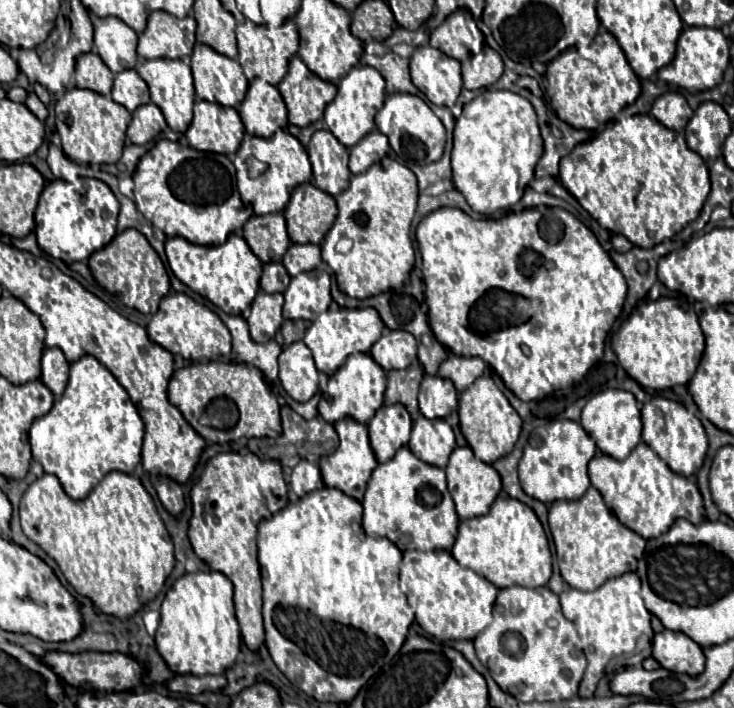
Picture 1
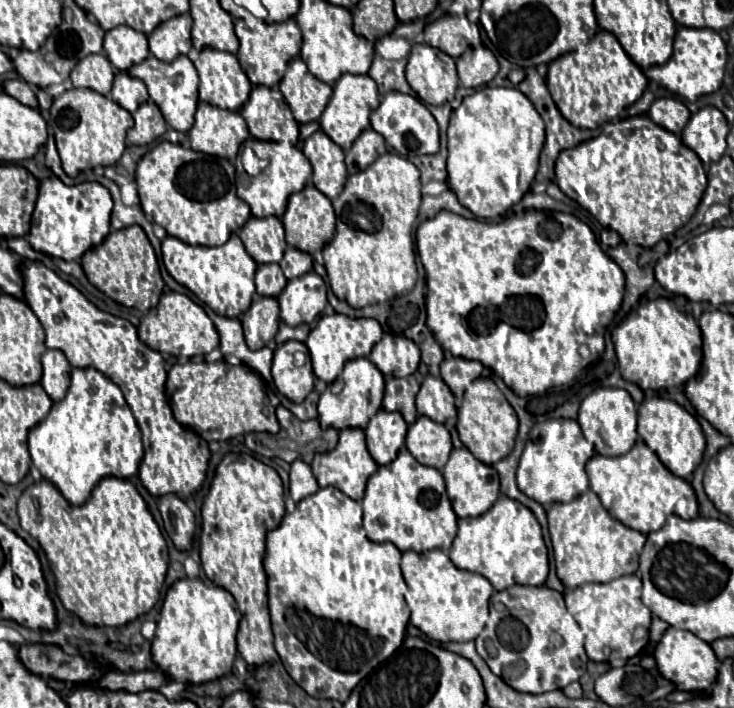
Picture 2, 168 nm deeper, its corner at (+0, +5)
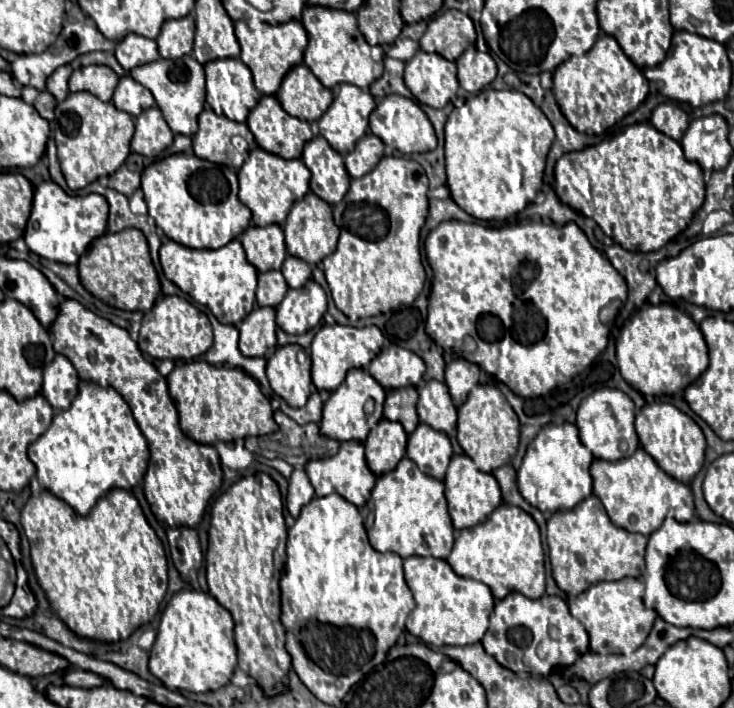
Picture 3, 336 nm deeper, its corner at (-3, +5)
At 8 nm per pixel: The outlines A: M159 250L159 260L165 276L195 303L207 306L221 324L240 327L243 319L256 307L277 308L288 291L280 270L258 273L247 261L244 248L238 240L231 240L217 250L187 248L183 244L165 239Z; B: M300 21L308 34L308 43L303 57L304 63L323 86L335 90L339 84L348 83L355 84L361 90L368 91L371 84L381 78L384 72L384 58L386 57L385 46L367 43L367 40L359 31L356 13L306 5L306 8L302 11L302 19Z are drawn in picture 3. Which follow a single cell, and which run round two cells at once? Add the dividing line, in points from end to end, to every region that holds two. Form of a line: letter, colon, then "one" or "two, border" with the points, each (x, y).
A: two, border (258, 273), (255, 288), (256, 304)
B: one

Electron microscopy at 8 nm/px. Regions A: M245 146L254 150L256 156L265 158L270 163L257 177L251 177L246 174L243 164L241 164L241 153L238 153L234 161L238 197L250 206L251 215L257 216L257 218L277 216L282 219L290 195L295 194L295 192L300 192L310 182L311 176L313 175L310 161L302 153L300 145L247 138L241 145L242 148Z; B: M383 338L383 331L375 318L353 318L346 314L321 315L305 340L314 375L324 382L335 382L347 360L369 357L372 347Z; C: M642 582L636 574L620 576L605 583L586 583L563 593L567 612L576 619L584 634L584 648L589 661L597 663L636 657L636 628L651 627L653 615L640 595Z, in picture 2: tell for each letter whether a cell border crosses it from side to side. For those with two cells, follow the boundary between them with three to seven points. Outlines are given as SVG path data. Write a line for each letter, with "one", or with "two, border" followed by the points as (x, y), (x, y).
A: one
B: one
C: one

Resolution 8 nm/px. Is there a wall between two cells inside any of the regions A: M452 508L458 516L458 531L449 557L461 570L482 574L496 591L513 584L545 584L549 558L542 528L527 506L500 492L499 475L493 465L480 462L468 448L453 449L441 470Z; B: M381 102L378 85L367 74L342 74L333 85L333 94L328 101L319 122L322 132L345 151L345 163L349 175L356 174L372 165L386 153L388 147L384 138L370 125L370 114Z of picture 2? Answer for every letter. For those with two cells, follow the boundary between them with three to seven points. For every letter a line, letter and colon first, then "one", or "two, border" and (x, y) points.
A: two, border (501, 494), (485, 512), (458, 519)
B: two, border (370, 127), (364, 129), (345, 151)

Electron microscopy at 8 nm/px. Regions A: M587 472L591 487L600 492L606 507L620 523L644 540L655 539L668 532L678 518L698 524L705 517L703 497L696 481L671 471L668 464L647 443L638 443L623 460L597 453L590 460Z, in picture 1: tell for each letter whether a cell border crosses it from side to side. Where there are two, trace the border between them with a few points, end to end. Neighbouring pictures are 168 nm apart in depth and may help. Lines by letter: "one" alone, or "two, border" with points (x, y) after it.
A: one

